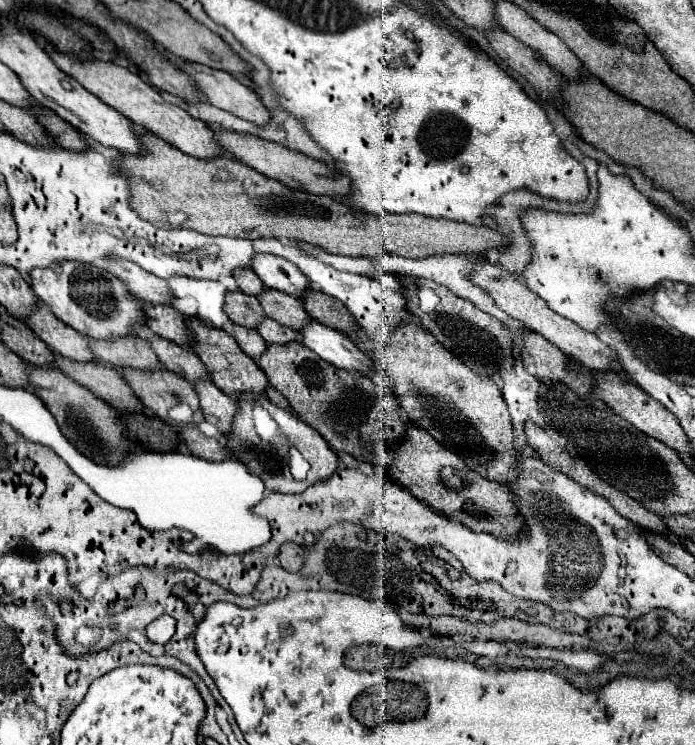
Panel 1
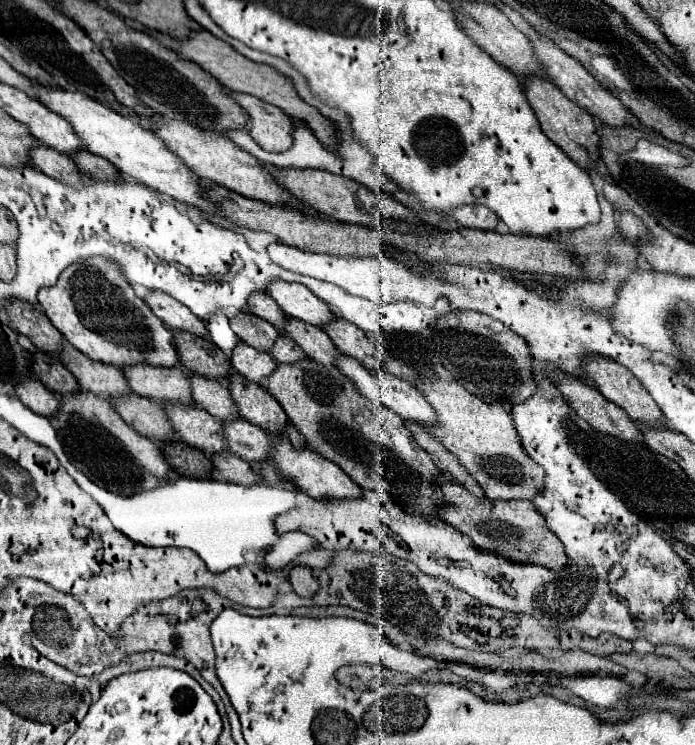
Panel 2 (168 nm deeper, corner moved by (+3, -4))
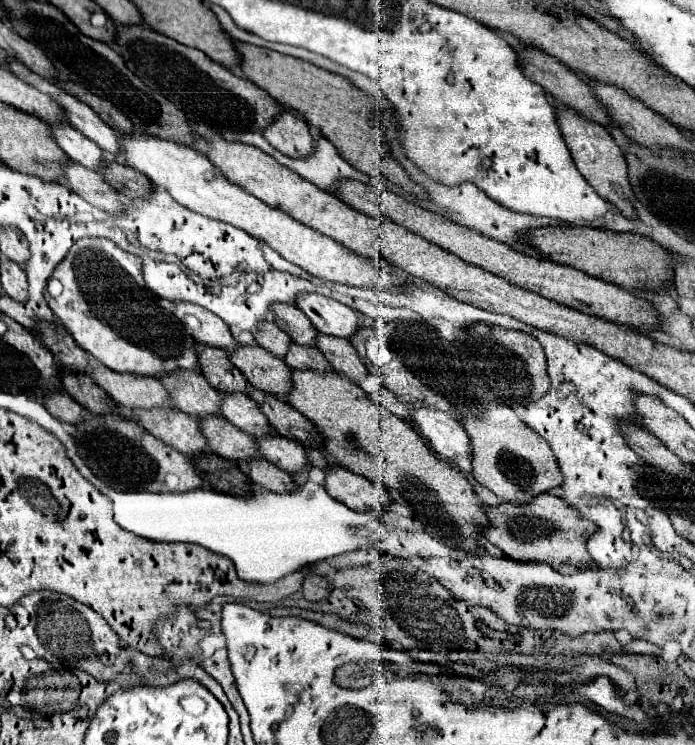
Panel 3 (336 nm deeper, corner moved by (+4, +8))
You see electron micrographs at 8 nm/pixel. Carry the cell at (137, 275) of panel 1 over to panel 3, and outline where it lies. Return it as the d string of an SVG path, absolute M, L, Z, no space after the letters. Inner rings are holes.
M172 302L172 306L174 306L174 316L184 324L186 332L196 342L224 350L232 346L230 330L216 314L188 302Z

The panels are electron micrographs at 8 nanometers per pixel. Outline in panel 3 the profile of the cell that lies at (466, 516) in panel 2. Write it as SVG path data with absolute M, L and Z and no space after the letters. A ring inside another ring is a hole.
M544 492L540 496L534 496L528 504L504 502L498 506L488 506L484 510L490 520L490 528L480 528L480 532L508 558L548 562L562 574L576 574L580 562L594 566L590 554L586 552L586 538L596 530L596 526L592 522L582 520L578 512L572 510L558 496Z

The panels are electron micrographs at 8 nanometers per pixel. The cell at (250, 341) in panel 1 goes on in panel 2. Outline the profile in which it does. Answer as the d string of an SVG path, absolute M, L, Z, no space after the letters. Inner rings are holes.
M243 342L233 350L231 364L241 376L255 384L261 384L263 378L271 376L271 372L277 368L277 362L267 352L257 352Z

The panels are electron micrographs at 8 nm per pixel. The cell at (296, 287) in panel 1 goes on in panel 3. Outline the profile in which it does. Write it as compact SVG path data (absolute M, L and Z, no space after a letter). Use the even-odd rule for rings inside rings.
M306 292L296 298L296 306L312 320L314 328L338 338L350 338L358 330L358 314L322 294Z

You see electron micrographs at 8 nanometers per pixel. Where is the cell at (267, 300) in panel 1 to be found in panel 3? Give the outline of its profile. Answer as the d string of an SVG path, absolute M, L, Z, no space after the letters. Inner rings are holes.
M318 332L318 336L316 336L316 348L322 350L324 358L332 364L332 368L336 372L348 376L356 384L358 384L360 378L364 378L366 366L358 358L358 354L356 354L354 346L350 344L350 340Z

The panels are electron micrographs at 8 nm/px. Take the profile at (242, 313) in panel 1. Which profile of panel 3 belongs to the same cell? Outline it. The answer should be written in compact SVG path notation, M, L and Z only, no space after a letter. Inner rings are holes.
M274 322L260 324L260 328L256 328L254 332L254 338L258 346L270 350L276 358L284 358L288 344L290 344L290 338Z

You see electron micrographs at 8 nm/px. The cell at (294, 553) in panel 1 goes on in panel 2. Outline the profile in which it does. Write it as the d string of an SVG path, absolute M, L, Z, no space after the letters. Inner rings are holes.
M295 566L289 574L289 580L291 580L291 586L293 590L303 596L303 598L313 598L319 590L319 582L315 580L311 568L303 568L303 566Z

